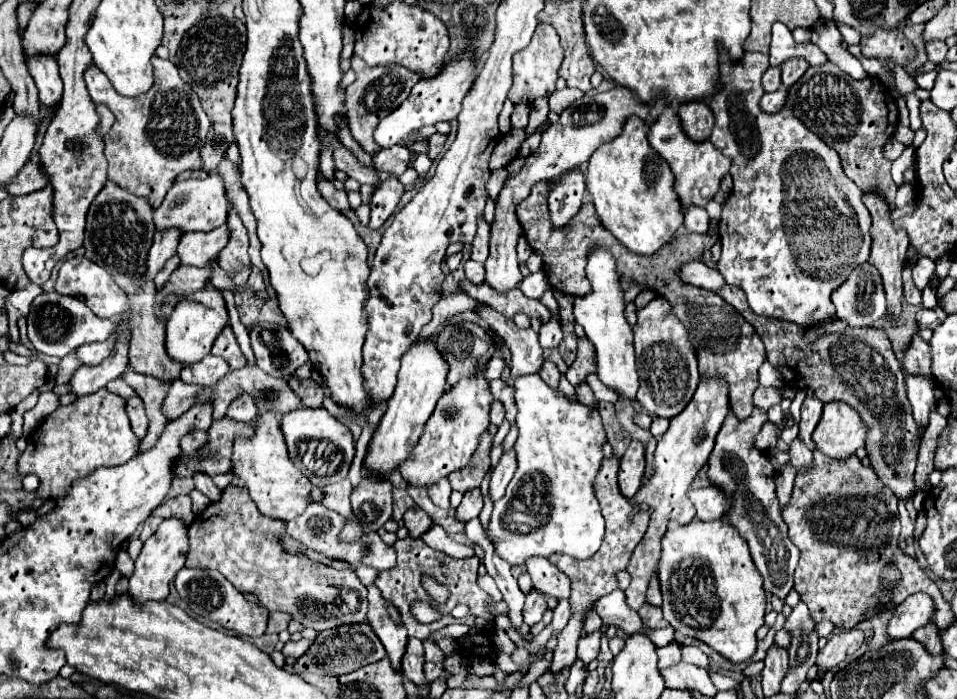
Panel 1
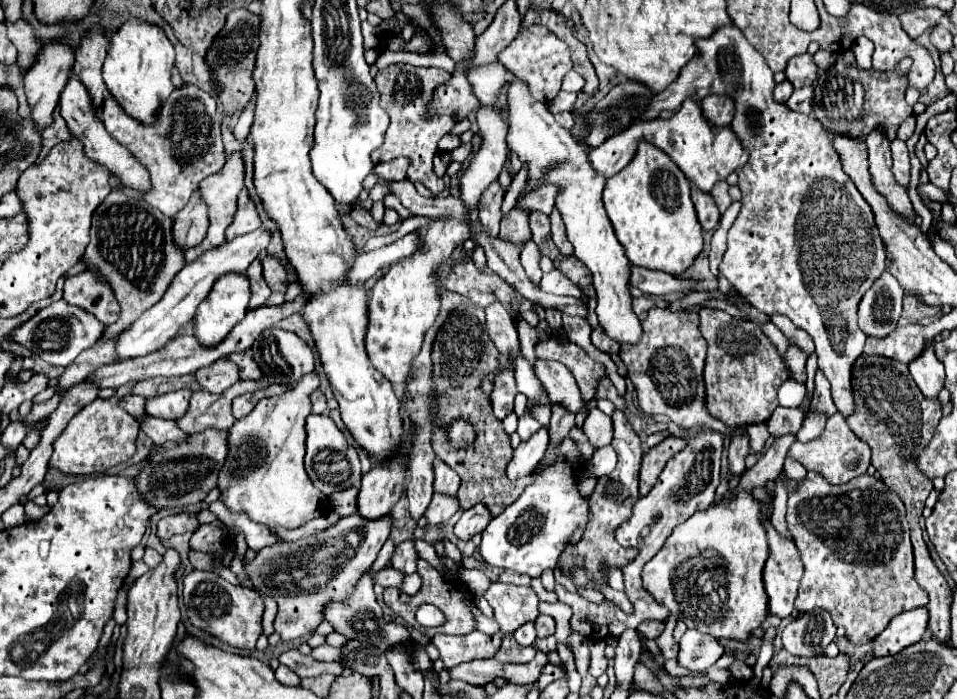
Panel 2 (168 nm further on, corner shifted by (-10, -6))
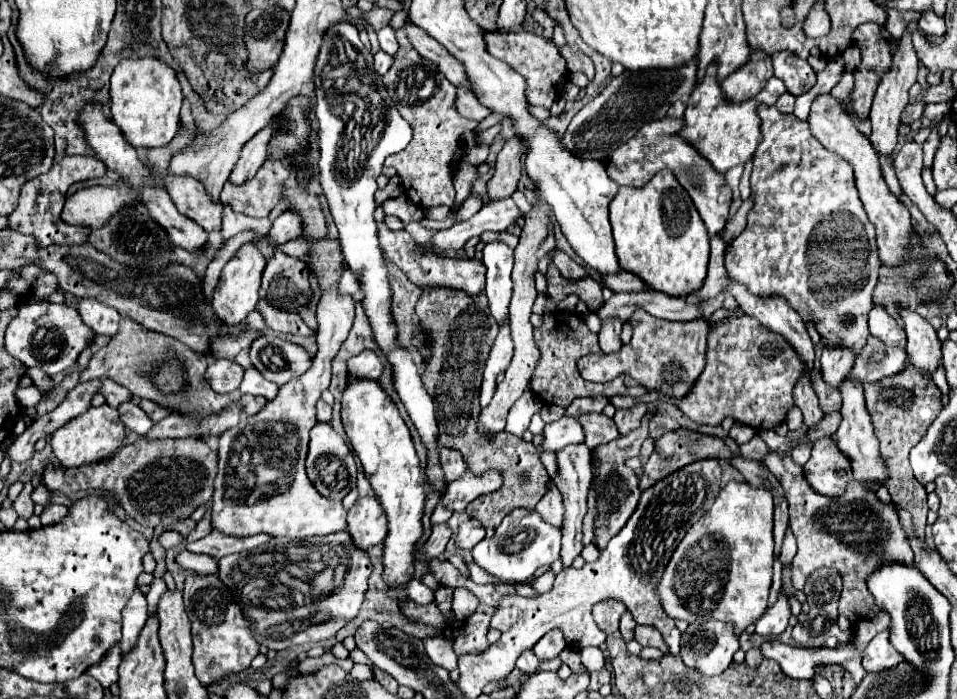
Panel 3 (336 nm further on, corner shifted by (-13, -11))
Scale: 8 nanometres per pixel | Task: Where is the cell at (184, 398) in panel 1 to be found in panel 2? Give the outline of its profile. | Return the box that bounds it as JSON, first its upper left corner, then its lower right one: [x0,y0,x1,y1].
[146,391,190,419]

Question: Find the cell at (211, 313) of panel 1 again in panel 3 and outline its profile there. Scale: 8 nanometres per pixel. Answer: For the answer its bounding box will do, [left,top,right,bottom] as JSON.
[213,242,267,324]

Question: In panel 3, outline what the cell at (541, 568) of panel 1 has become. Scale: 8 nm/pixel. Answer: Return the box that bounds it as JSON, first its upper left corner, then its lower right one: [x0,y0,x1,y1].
[531,570,555,592]

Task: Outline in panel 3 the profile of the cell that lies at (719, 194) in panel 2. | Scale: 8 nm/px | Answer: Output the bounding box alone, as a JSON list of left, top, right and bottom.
[727,166,743,200]

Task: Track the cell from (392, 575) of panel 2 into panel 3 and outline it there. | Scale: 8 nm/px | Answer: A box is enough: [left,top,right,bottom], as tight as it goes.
[405,578,435,604]

